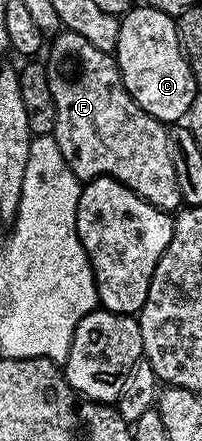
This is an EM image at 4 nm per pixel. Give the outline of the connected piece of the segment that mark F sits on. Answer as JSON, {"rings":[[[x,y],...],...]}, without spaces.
{"rings":[[[66,29],[60,30],[52,39],[55,40],[52,43],[50,40],[45,66],[49,73],[49,90],[52,91],[53,101],[57,105],[57,121],[53,134],[69,169],[81,181],[108,175],[110,179],[121,181],[126,187],[133,189],[133,193],[149,201],[149,205],[168,213],[178,212],[183,198],[181,189],[177,189],[177,169],[173,169],[171,146],[167,140],[168,128],[158,123],[149,113],[142,111],[133,101],[133,97],[125,89],[119,75],[119,65],[112,52],[97,49],[97,45],[85,41],[81,33]]]}

